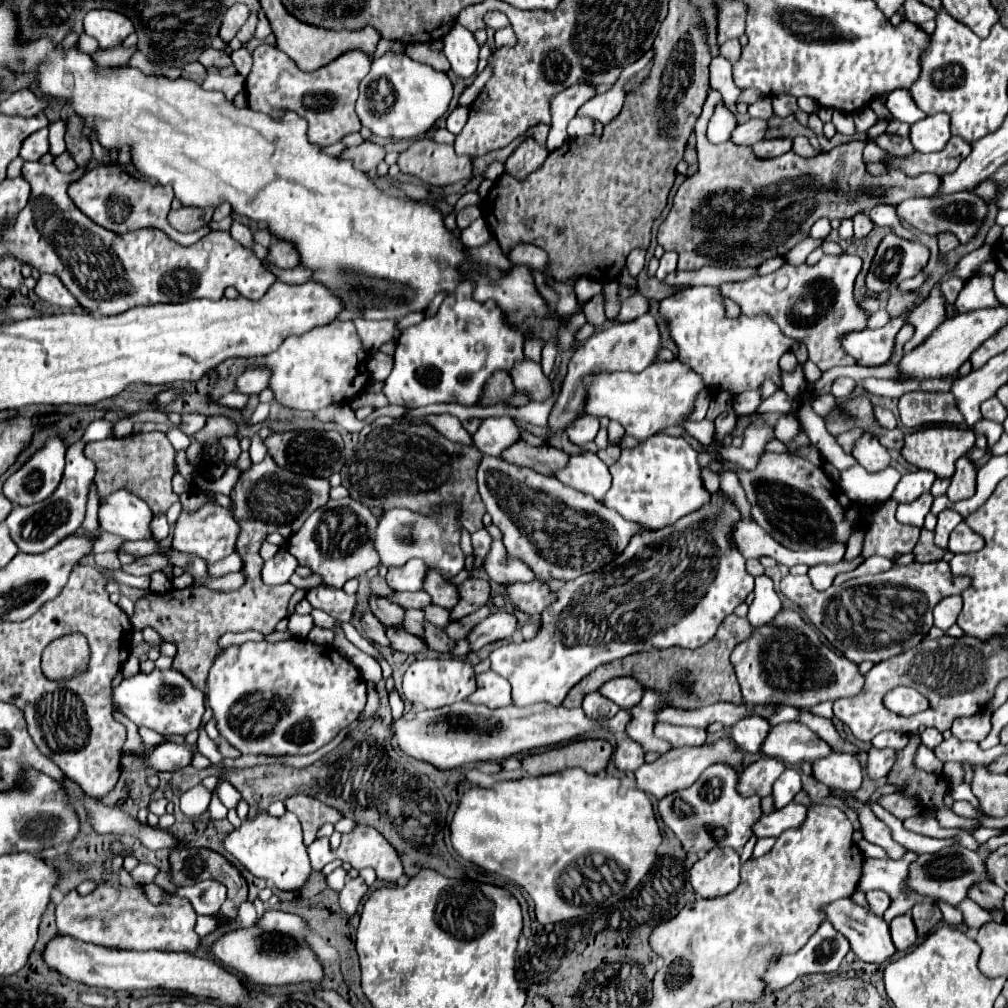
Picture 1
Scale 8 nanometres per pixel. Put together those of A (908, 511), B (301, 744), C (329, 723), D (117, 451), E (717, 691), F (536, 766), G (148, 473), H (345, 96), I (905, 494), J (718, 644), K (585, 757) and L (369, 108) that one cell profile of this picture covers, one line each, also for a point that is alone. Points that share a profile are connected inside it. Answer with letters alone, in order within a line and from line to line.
A
B C
D G
E J
F K
H
I
L

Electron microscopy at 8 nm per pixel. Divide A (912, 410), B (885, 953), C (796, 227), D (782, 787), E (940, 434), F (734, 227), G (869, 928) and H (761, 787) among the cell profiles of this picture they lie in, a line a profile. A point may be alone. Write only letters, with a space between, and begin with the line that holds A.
A
B G
C F
D
E
H

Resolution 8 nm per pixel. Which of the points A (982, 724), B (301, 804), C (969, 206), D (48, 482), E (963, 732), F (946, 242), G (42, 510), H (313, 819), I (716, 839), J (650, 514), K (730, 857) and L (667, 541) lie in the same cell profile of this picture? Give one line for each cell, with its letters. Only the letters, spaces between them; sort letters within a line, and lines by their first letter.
A E
B H
C
D
F
G
I
J
K
L

